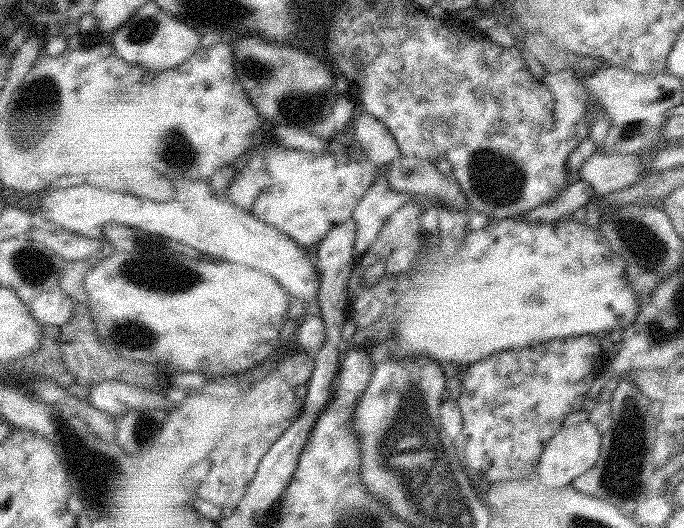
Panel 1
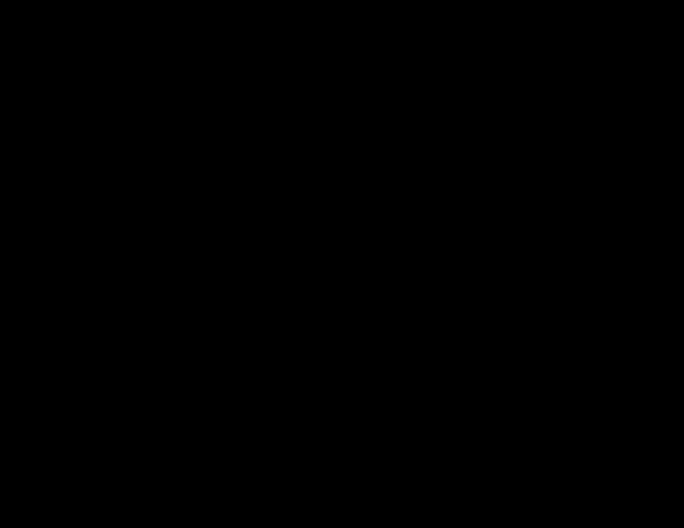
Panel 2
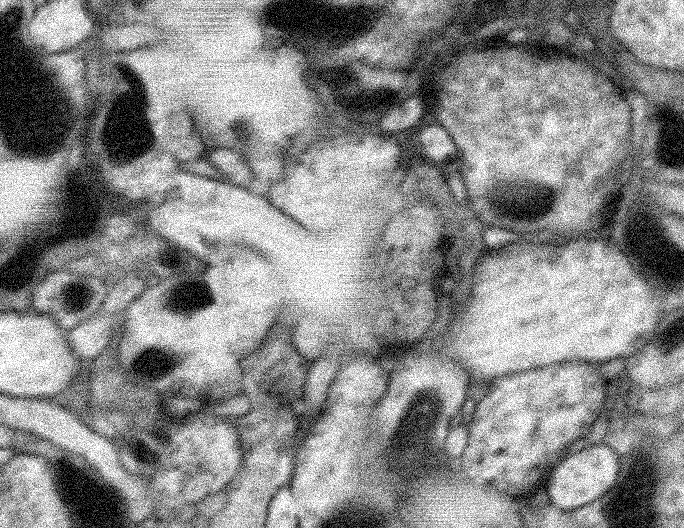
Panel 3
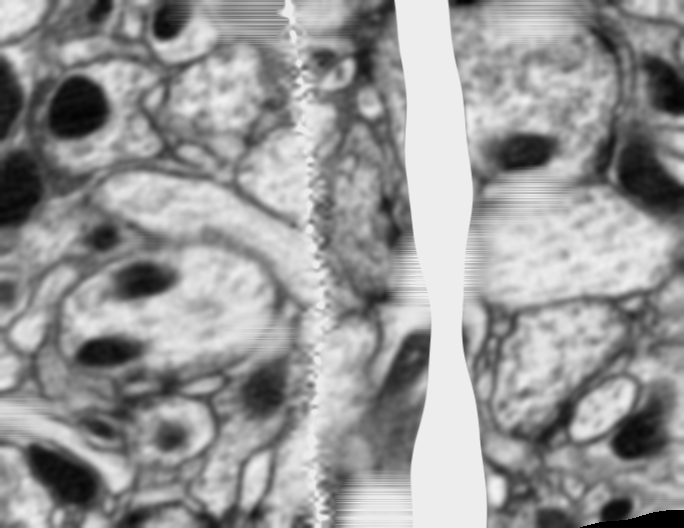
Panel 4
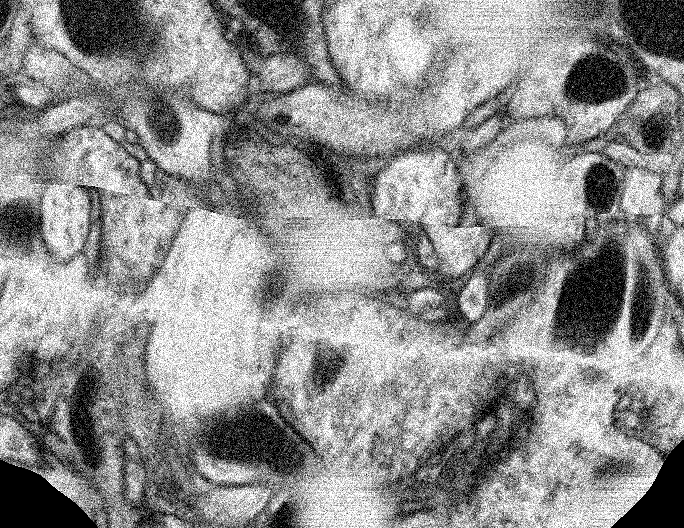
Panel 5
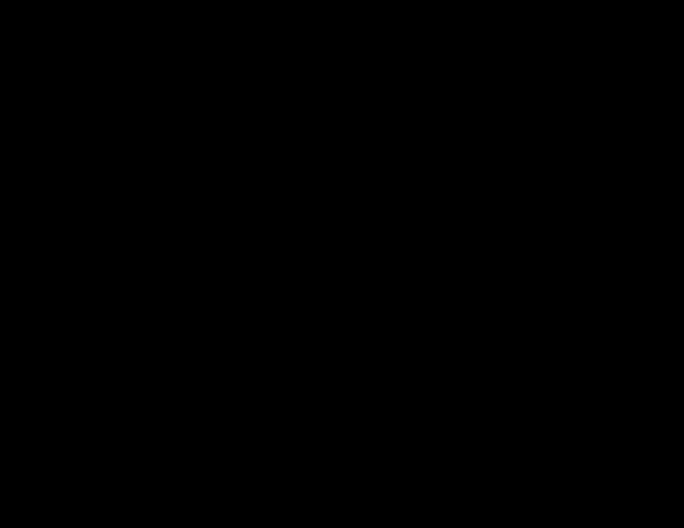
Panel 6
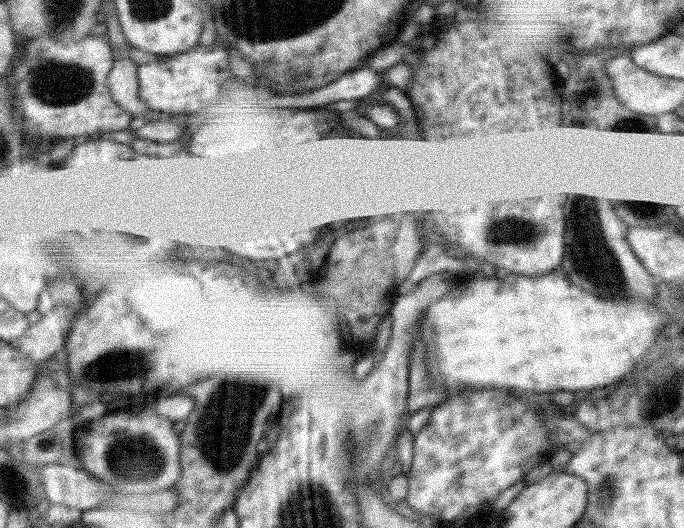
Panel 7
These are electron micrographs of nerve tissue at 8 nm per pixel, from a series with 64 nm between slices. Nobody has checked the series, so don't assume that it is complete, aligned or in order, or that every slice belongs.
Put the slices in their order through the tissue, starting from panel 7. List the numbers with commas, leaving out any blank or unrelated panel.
7, 5, 4, 3, 1

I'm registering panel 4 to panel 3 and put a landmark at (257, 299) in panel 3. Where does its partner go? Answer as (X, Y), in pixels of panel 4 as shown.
(245, 305)

